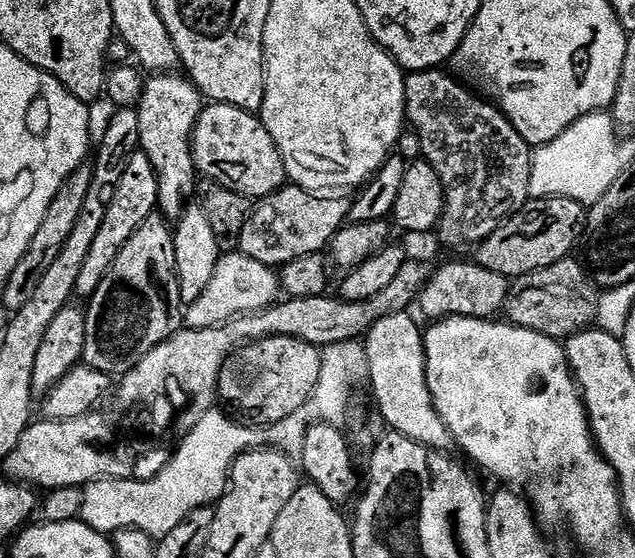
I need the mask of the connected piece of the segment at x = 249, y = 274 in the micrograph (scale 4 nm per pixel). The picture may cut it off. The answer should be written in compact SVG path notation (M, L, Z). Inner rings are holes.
M227 251L220 256L205 292L186 306L185 325L188 329L217 329L236 317L268 309L280 297L279 275L272 266L257 263L257 259L249 259L238 251Z

